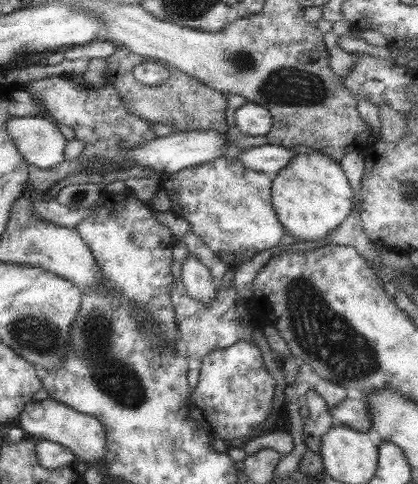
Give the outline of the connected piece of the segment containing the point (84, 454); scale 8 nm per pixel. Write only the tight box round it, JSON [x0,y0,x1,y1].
[18,399,106,464]

